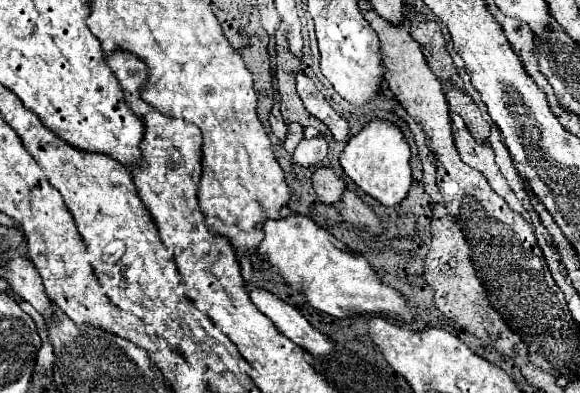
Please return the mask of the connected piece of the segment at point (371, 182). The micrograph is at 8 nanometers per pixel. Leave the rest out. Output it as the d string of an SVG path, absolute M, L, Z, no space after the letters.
M374 119L362 127L362 131L348 139L344 151L340 153L340 165L344 173L368 195L378 199L386 207L398 205L412 183L410 169L410 145L402 135L400 127L388 119Z

